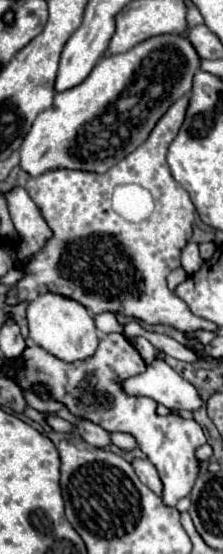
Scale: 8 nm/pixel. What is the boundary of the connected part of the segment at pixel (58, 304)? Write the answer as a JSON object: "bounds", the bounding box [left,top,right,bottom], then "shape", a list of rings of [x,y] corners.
{"bounds":[28,293,100,363],"shape":[[[42,293],[34,301],[28,303],[28,327],[30,327],[30,339],[48,351],[50,355],[58,357],[60,361],[74,363],[84,361],[92,357],[98,349],[100,337],[98,329],[94,325],[94,319],[86,307],[82,307],[78,301],[66,299],[56,293]]]}

